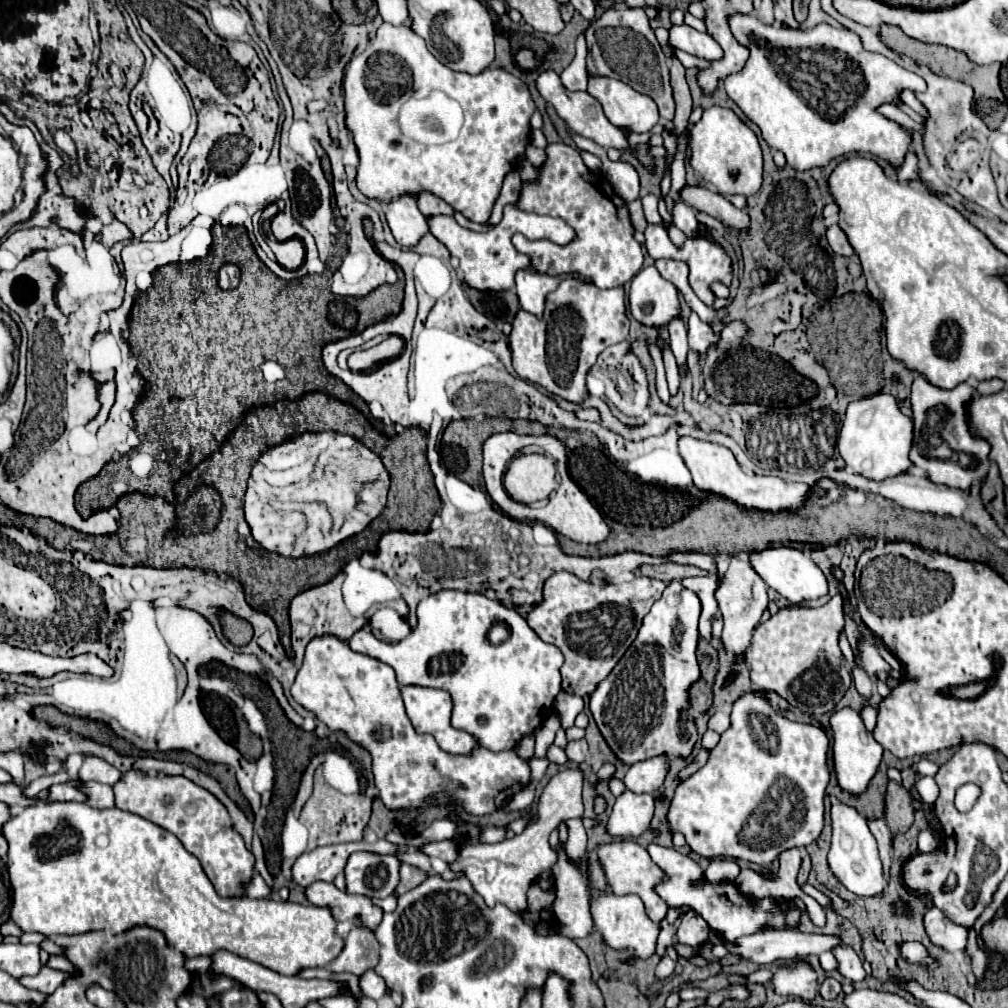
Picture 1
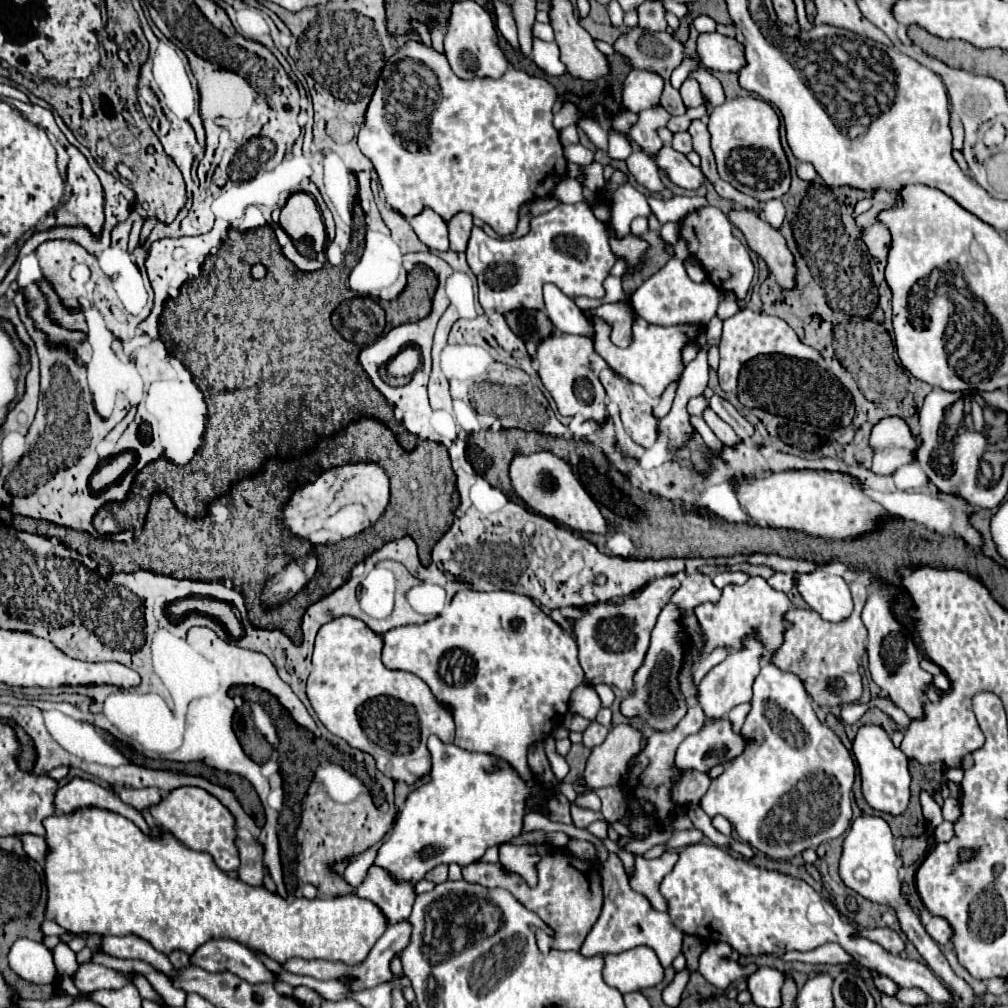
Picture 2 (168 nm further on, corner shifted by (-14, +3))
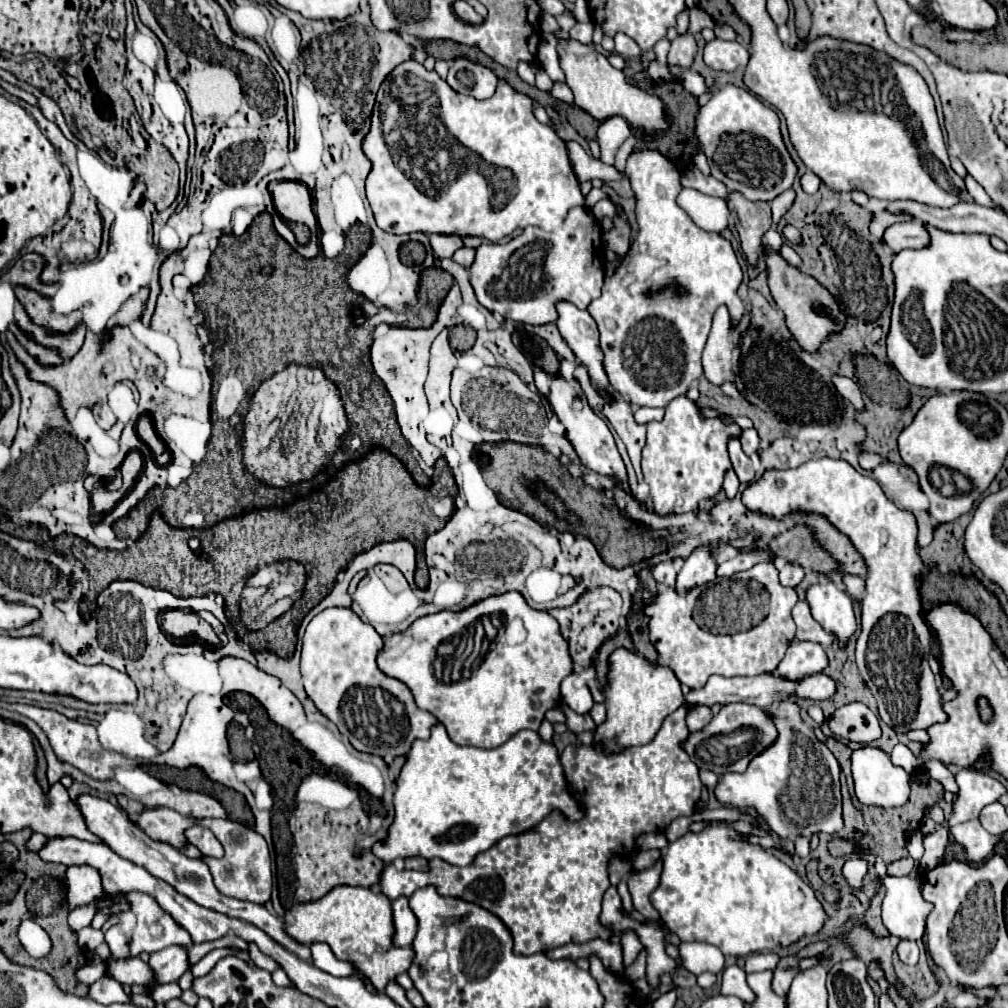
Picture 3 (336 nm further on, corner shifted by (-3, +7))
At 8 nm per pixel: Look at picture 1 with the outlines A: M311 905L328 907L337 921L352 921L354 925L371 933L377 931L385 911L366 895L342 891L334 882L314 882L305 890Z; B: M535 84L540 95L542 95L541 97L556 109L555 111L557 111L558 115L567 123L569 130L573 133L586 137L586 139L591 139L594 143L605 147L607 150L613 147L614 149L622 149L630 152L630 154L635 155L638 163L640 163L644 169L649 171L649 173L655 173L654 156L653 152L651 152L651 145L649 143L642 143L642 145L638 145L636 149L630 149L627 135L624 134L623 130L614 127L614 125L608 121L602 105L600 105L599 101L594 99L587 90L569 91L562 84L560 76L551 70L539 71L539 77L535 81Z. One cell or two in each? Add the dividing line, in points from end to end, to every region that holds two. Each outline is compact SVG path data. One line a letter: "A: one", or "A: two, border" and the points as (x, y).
A: one
B: one

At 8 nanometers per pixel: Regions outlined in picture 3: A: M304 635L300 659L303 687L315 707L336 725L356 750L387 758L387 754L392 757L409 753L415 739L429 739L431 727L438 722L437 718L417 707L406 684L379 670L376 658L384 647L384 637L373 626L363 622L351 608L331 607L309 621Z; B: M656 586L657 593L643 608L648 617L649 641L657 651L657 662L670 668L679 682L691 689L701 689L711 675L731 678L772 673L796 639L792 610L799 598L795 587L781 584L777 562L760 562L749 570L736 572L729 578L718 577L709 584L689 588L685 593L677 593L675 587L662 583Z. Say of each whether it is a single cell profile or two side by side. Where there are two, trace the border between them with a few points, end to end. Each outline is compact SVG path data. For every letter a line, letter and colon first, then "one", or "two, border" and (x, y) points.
A: one
B: one

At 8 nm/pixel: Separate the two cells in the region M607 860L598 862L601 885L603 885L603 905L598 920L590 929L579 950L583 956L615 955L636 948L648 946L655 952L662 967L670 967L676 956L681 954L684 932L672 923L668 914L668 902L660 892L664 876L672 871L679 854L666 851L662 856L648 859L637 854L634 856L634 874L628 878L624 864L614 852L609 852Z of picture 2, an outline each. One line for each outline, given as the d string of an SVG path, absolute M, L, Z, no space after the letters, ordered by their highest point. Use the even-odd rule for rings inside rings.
M666 851L662 856L648 859L637 854L634 856L634 874L629 879L632 890L646 896L655 910L667 912L668 902L660 892L660 883L664 876L672 871L679 854Z
M614 852L609 854L607 860L597 863L603 885L602 910L579 952L583 956L605 956L619 954L636 946L648 946L658 956L662 967L670 967L676 956L681 954L685 933L672 923L668 911L655 910L646 896L632 890L620 856Z

